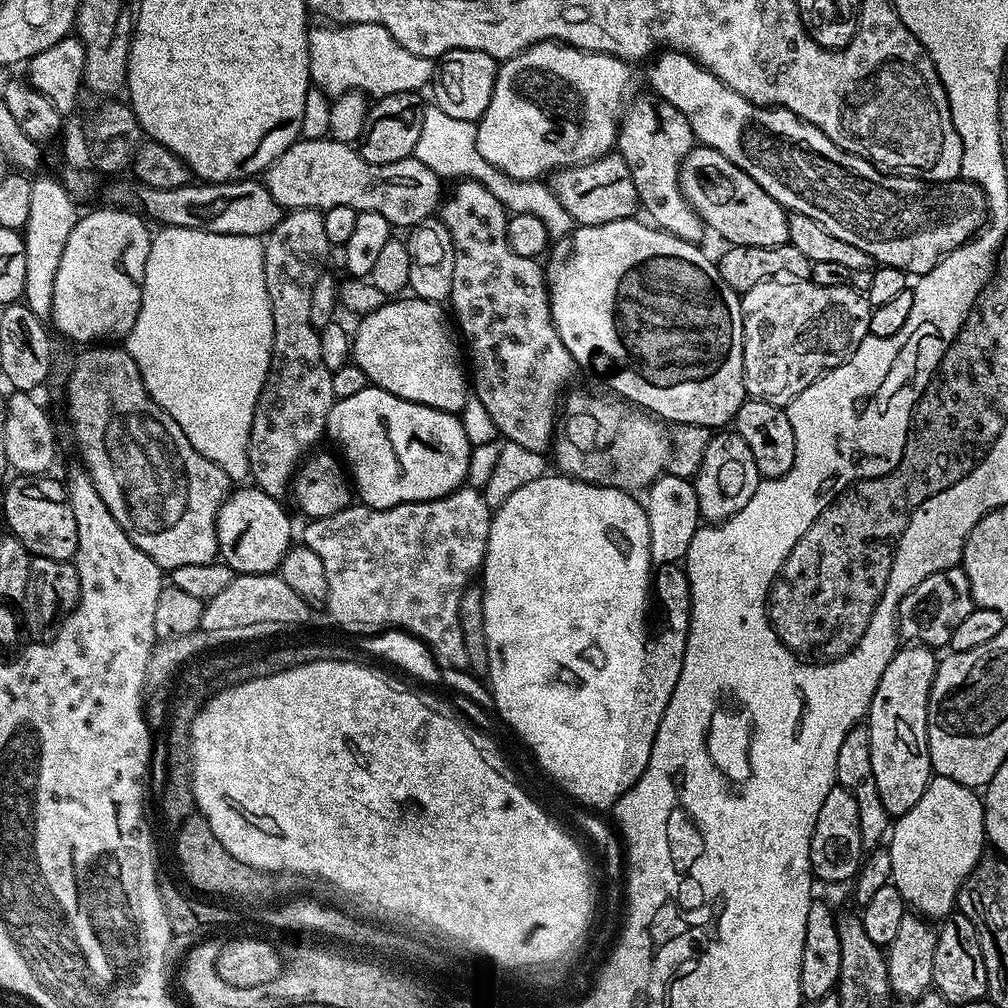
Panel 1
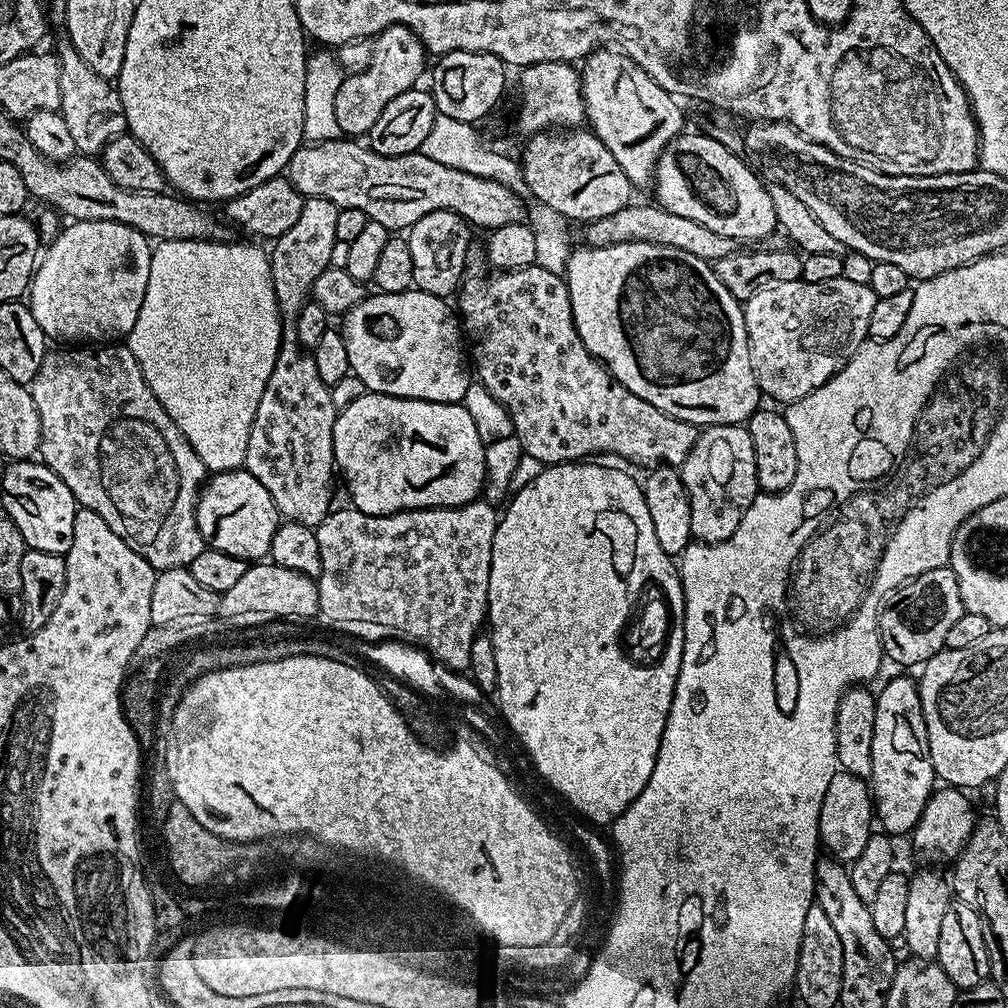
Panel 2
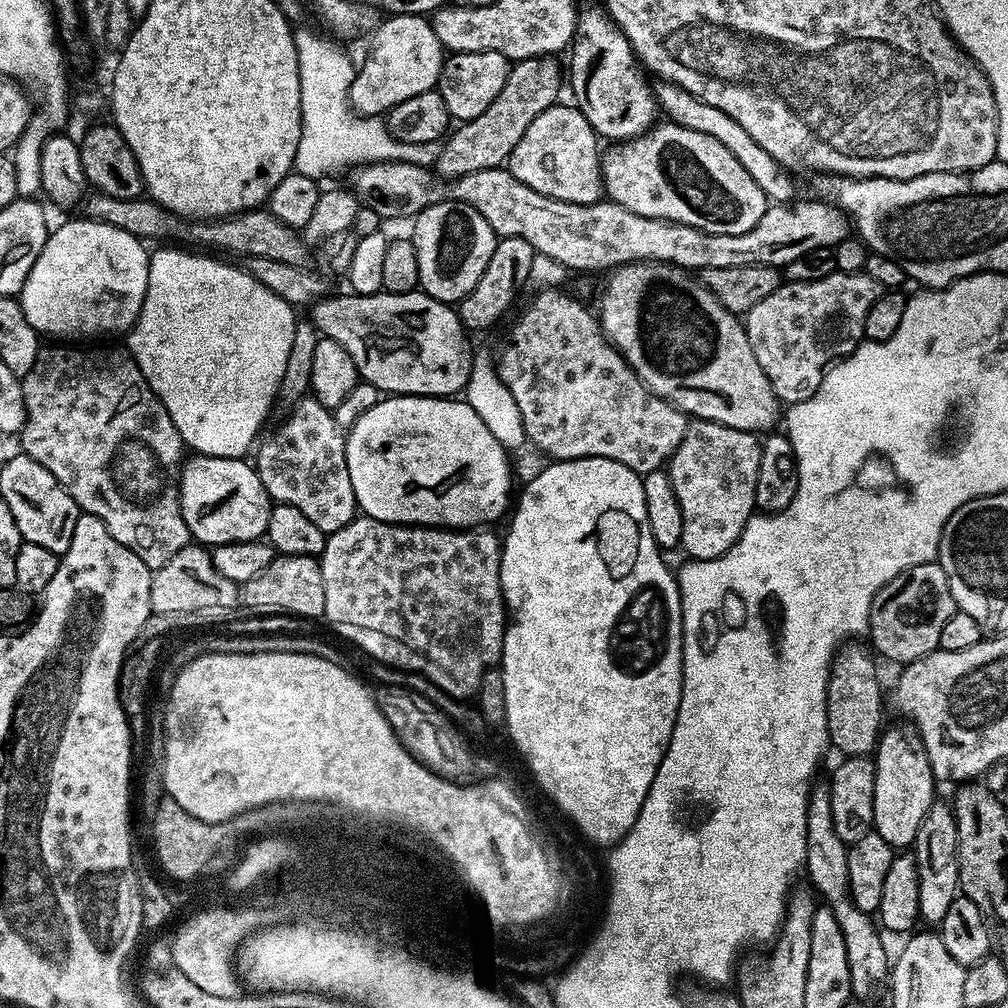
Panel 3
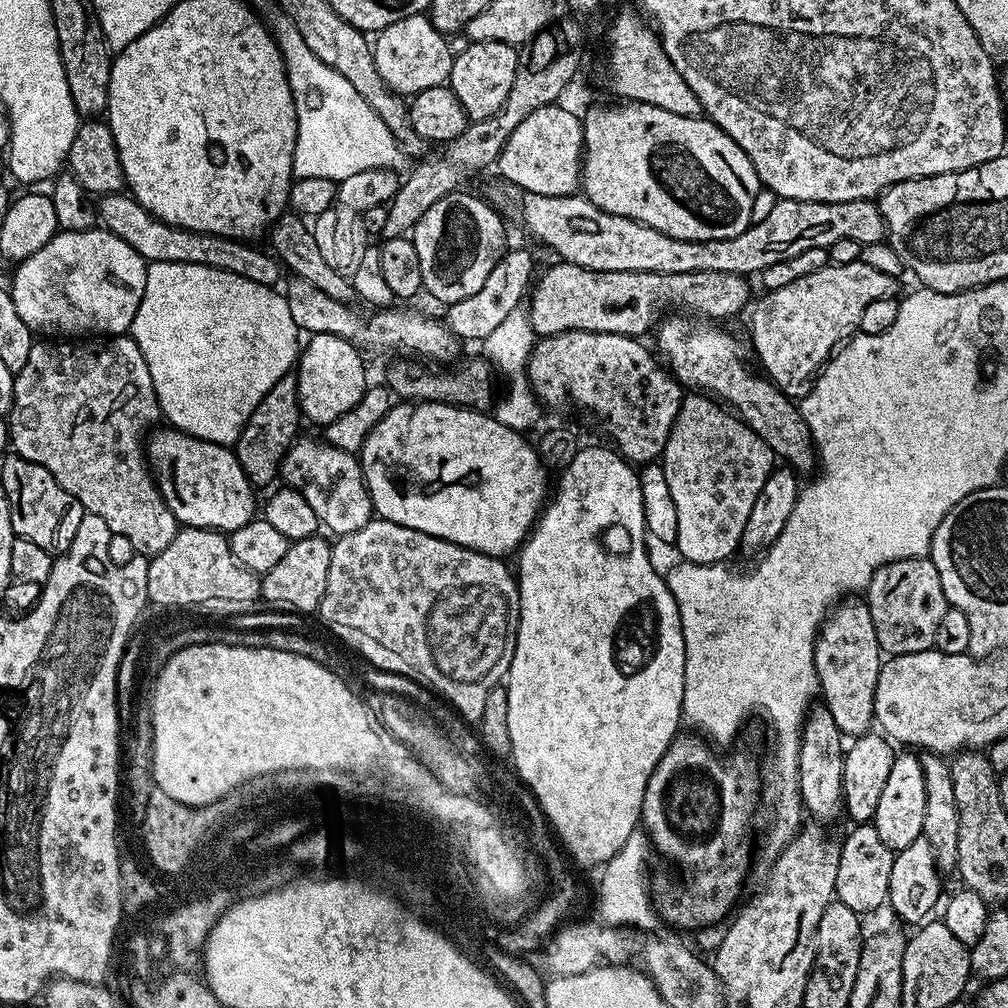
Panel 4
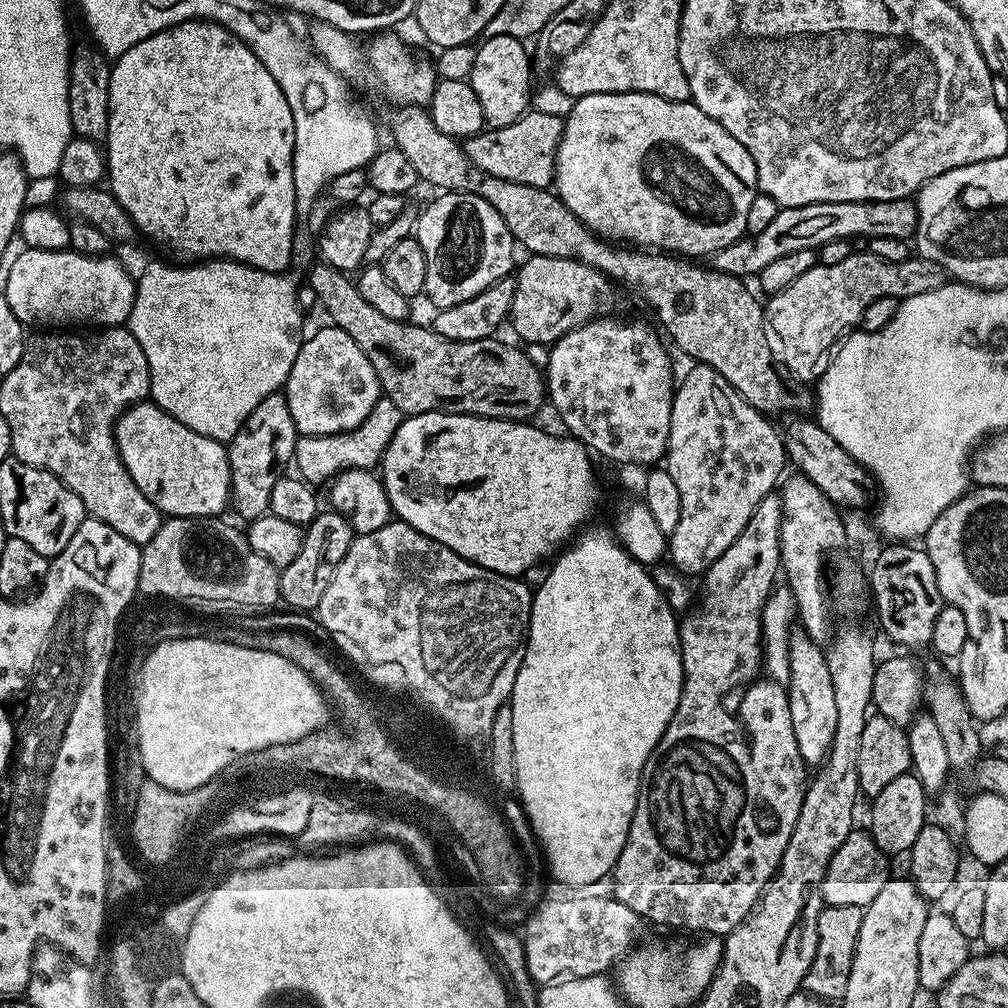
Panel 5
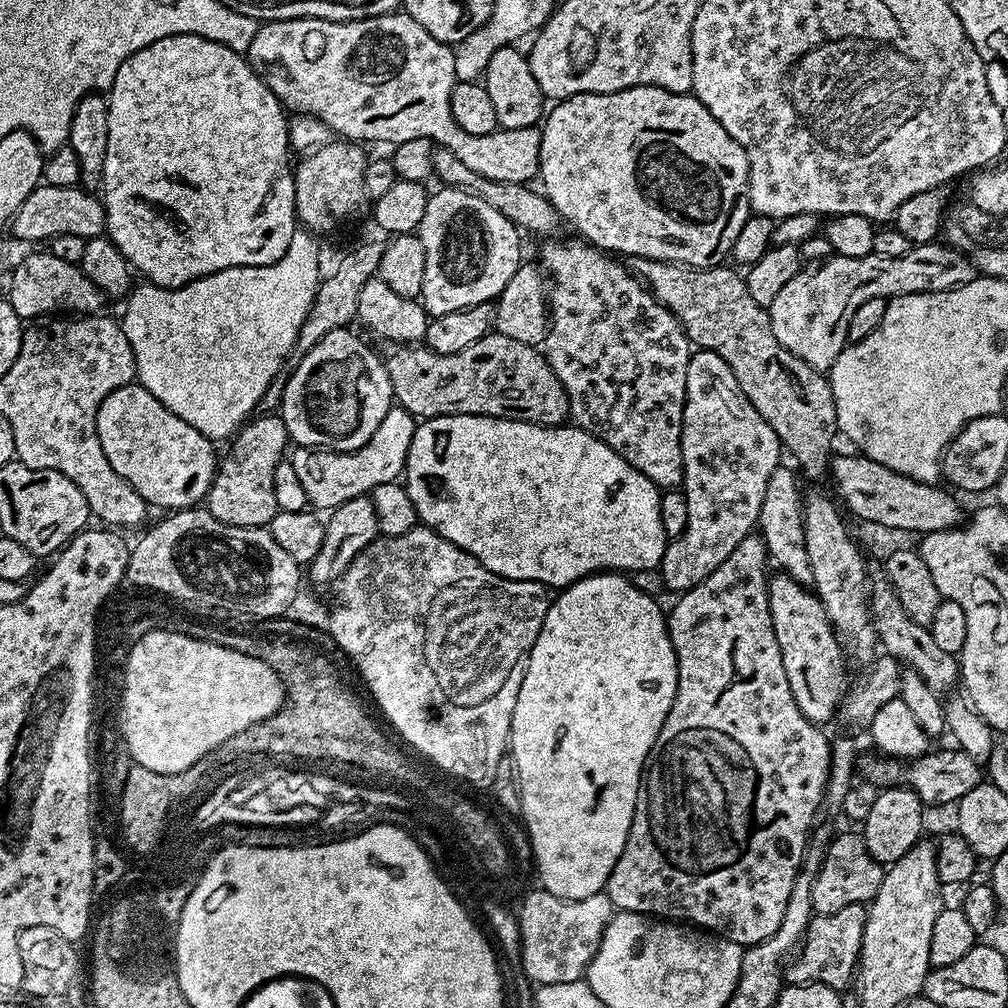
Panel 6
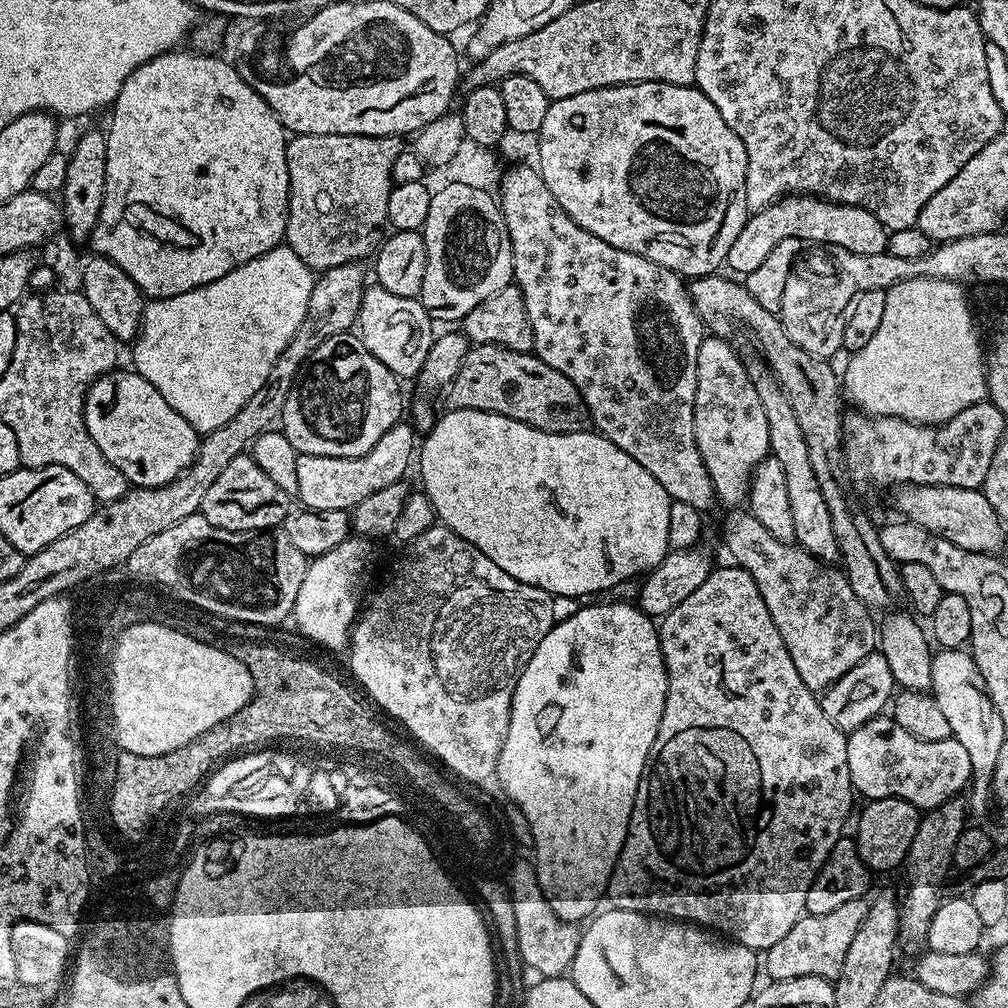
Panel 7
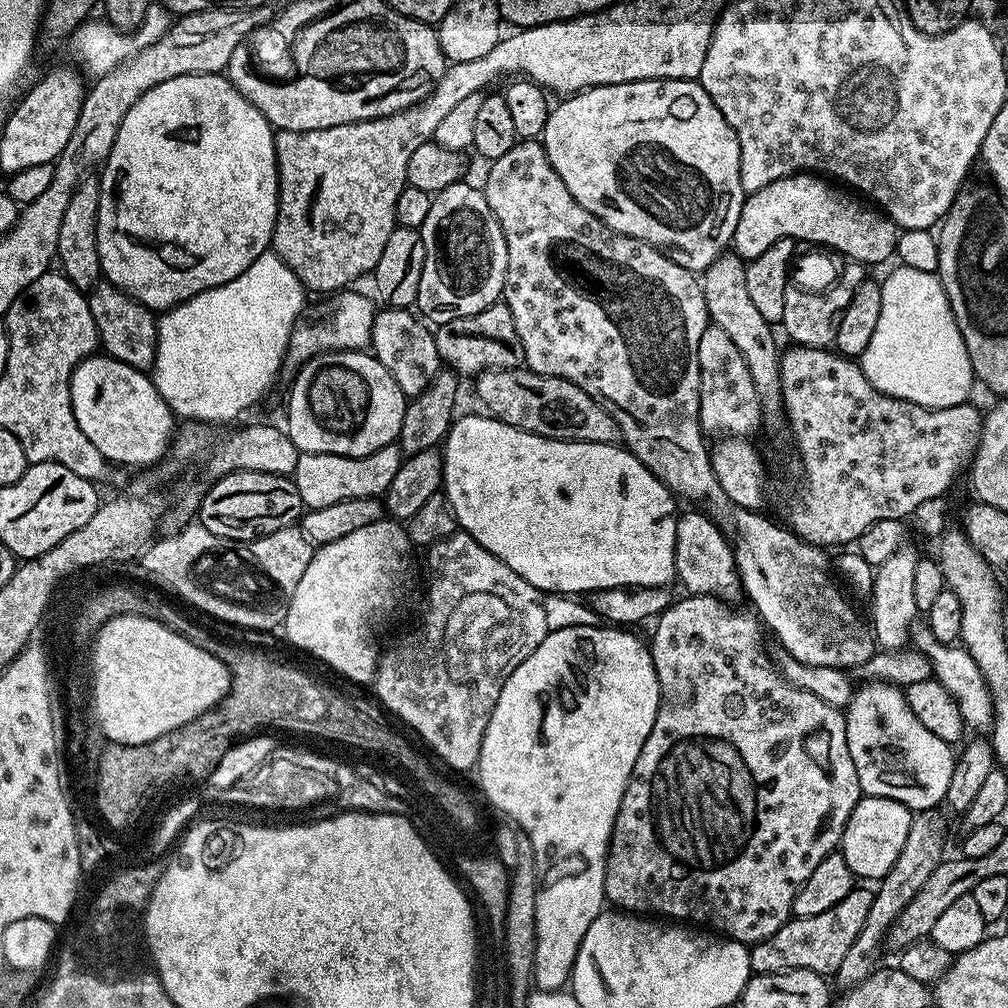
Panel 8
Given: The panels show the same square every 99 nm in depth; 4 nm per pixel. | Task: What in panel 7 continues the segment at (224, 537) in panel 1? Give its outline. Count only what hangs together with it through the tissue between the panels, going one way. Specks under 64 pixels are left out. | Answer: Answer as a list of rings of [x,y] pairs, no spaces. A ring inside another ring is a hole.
[[[113,370],[89,386],[84,399],[84,421],[90,438],[106,458],[138,488],[157,488],[176,480],[192,465],[201,437],[135,370]]]

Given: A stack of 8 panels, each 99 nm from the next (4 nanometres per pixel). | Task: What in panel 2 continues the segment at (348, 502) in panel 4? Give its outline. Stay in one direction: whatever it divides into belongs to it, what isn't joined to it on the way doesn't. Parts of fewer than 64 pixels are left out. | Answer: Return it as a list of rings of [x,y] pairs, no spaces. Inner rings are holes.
[[[285,327],[282,340],[270,382],[266,382],[262,402],[258,402],[258,414],[254,414],[254,422],[250,426],[244,468],[254,474],[262,486],[266,486],[266,491],[270,498],[274,498],[274,506],[284,520],[293,520],[314,530],[334,508],[332,475],[335,477],[338,472],[334,458],[334,422],[338,410],[334,406],[331,387],[322,382],[318,366],[314,366],[311,351],[296,343],[295,327]]]

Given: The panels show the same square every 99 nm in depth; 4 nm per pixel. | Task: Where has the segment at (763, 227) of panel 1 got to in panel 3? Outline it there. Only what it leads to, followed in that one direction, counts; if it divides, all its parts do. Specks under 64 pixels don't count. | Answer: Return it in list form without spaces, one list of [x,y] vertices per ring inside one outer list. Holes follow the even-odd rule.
[[[660,122],[641,136],[607,147],[600,153],[607,199],[644,218],[694,226],[710,234],[746,234],[770,206],[758,182],[742,170],[742,162],[710,134]]]

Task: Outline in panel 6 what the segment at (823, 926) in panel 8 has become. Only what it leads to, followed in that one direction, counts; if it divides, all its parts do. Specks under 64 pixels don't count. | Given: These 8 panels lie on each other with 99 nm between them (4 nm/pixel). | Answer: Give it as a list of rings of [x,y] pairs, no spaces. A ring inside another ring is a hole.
[[[863,904],[846,906],[835,914],[813,915],[798,948],[800,957],[796,961],[793,959],[783,969],[783,979],[788,984],[825,984],[837,990],[844,990],[851,980],[853,983],[854,973],[860,963],[862,934],[866,930],[867,921],[868,910]]]

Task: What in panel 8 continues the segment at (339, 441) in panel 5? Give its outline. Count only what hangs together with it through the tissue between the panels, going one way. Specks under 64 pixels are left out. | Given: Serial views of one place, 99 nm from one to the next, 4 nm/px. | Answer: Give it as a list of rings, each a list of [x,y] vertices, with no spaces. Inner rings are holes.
[[[396,444],[382,446],[374,454],[365,456],[335,456],[321,452],[301,452],[291,479],[302,494],[305,509],[334,506],[334,502],[346,502],[346,498],[366,498],[367,496],[383,497],[394,474],[398,474],[402,463],[402,453]]]

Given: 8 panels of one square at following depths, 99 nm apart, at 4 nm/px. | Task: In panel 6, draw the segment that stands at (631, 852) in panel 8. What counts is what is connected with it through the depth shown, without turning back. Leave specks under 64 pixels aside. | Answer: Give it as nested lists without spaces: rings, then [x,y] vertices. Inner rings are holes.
[[[749,534],[734,546],[734,554],[718,566],[710,575],[698,582],[688,592],[679,593],[672,612],[667,613],[668,633],[674,646],[676,665],[678,666],[678,686],[670,714],[662,722],[662,730],[650,750],[648,760],[644,763],[644,775],[640,778],[640,793],[636,799],[634,818],[626,846],[614,862],[614,870],[606,885],[606,893],[616,910],[621,912],[642,912],[645,916],[663,918],[669,922],[687,922],[701,930],[724,936],[727,940],[747,946],[761,944],[770,938],[782,926],[782,914],[786,914],[786,902],[790,902],[790,890],[804,867],[804,856],[808,852],[810,833],[817,823],[816,815],[820,812],[828,791],[828,775],[832,765],[832,745],[830,736],[819,724],[811,724],[798,710],[794,694],[790,694],[790,682],[786,679],[786,666],[782,666],[782,650],[778,650],[778,638],[774,638],[774,626],[770,618],[768,601],[768,577],[770,557],[764,540],[759,534]]]

